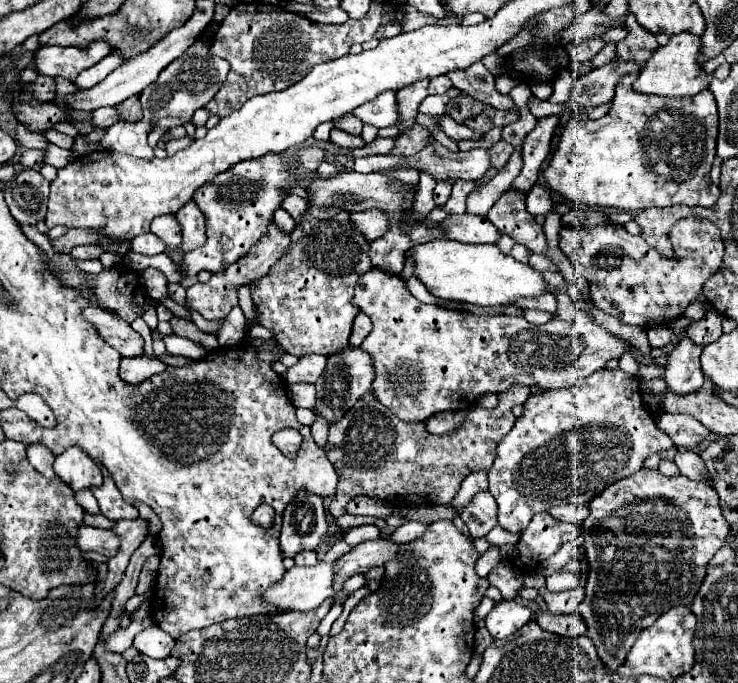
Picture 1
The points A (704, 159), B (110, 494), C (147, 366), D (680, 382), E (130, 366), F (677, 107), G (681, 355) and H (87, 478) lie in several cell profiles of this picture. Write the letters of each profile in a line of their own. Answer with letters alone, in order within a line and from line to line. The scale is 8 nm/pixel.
A F
B
C E
D G
H

